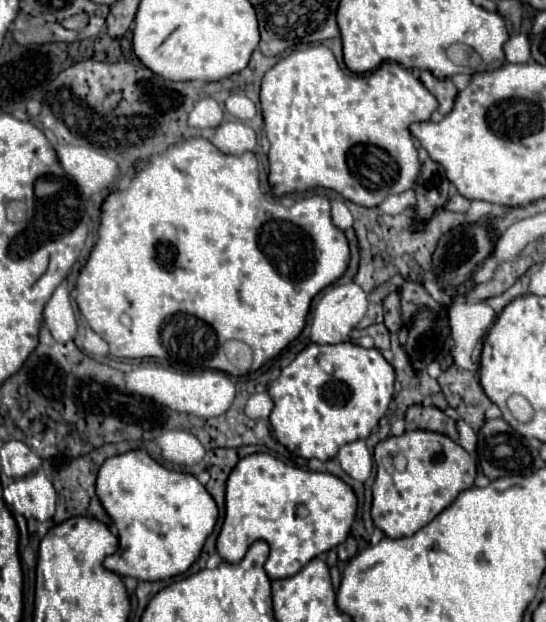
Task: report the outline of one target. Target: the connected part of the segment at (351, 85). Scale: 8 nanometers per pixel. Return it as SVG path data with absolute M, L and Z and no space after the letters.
M320 43L311 44L303 51L293 51L275 63L263 75L259 99L269 141L269 185L273 195L281 197L299 189L327 187L363 207L377 207L385 197L413 187L421 163L409 125L429 121L431 113L437 109L437 99L399 63L382 63L365 75L349 75L339 67L333 51Z

